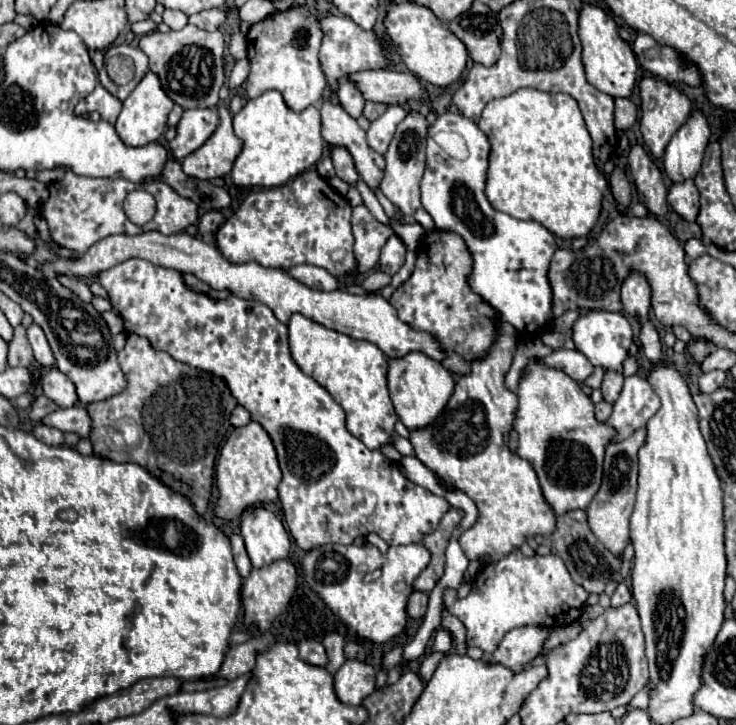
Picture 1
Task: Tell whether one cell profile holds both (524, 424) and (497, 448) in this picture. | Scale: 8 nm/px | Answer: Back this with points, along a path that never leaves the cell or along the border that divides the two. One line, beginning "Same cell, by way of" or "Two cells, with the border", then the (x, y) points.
Two cells, with the border (512, 430), (515, 413), (517, 412), (518, 407), (517, 394)

